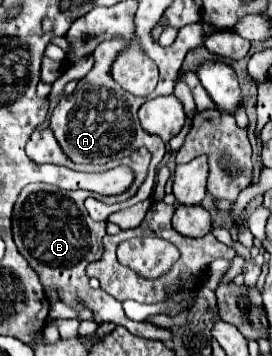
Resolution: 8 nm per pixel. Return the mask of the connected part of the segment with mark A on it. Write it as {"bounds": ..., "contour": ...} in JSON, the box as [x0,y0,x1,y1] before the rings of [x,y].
{"bounds":[49,37,165,204],"contour":[[[117,37],[106,40],[97,46],[93,52],[93,56],[95,56],[93,70],[83,80],[79,80],[73,94],[63,96],[59,100],[59,104],[53,108],[53,112],[49,116],[49,128],[53,130],[63,154],[69,160],[77,162],[77,164],[103,164],[103,162],[109,162],[109,160],[115,160],[115,158],[125,158],[141,146],[149,148],[149,152],[153,154],[153,160],[151,160],[151,168],[149,168],[145,184],[133,196],[133,204],[137,204],[141,200],[147,200],[153,192],[155,176],[157,176],[159,164],[165,156],[165,142],[157,136],[147,134],[139,124],[137,110],[141,108],[141,104],[147,98],[139,98],[139,96],[133,96],[133,94],[125,92],[111,78],[113,58],[119,52],[123,52],[126,46],[126,40]]]}

